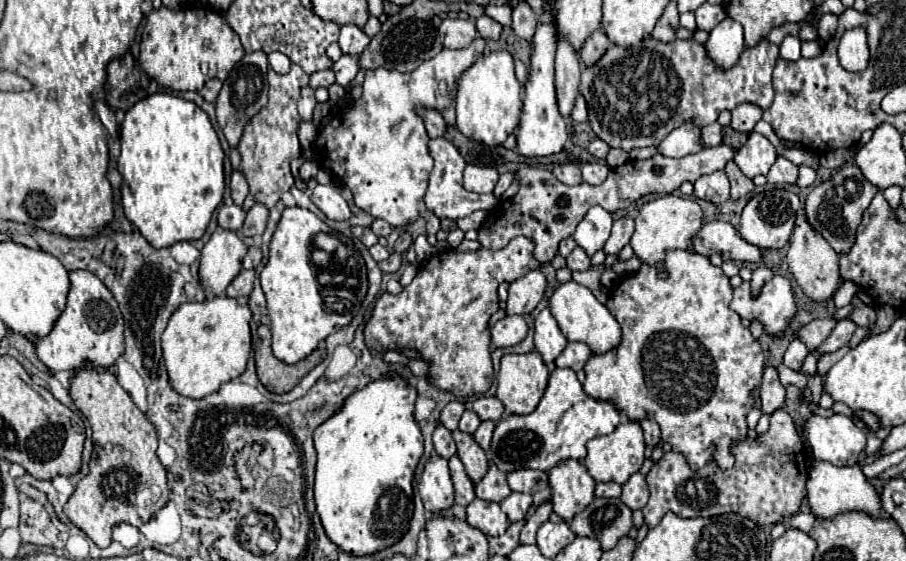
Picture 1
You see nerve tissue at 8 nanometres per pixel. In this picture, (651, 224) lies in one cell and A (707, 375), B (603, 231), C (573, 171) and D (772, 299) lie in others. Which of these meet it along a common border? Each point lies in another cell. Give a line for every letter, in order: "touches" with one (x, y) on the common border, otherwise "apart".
A: touches (664, 263)
B: apart
C: apart
D: apart

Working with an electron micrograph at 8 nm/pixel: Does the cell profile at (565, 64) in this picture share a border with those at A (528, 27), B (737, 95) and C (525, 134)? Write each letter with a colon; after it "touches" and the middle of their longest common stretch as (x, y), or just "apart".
A: apart
B: touches (580, 80)
C: touches (555, 87)

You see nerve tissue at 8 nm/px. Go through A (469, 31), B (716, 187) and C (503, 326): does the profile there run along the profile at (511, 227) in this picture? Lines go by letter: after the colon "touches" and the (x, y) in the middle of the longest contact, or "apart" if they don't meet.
A: apart
B: touches (708, 173)
C: apart

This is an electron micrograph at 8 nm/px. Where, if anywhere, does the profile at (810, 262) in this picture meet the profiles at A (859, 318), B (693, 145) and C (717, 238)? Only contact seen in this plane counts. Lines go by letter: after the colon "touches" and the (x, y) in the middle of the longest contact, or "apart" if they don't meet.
A: apart
B: apart
C: apart

